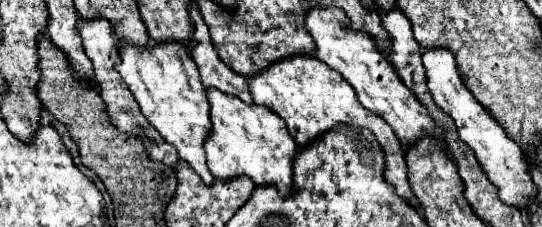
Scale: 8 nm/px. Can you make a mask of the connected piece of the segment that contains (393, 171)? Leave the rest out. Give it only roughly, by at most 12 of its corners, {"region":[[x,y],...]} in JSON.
{"region":[[316,57],[246,79],[298,147],[340,127],[370,129],[384,177],[416,207],[404,149],[380,115]]}

